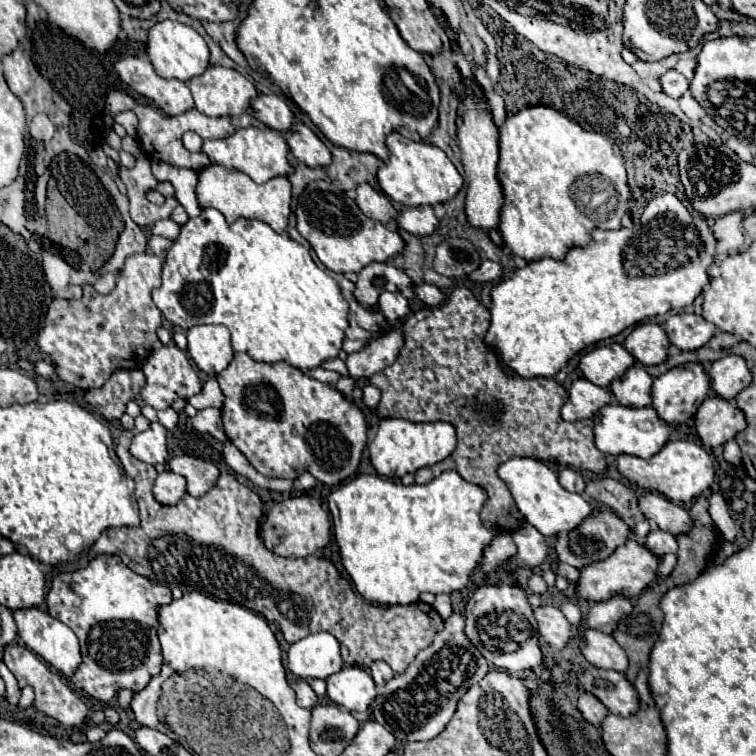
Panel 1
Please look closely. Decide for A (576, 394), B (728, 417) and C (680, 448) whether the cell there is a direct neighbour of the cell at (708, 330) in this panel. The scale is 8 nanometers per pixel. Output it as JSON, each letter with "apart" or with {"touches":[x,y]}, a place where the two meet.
{"A":"apart","B":"apart","C":"apart"}

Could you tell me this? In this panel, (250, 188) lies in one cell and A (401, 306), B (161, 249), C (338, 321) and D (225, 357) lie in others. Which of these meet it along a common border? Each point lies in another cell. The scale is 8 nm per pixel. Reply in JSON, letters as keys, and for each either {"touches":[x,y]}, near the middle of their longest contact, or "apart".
{"A":"apart","B":"apart","C":{"touches":[243,218]},"D":"apart"}

